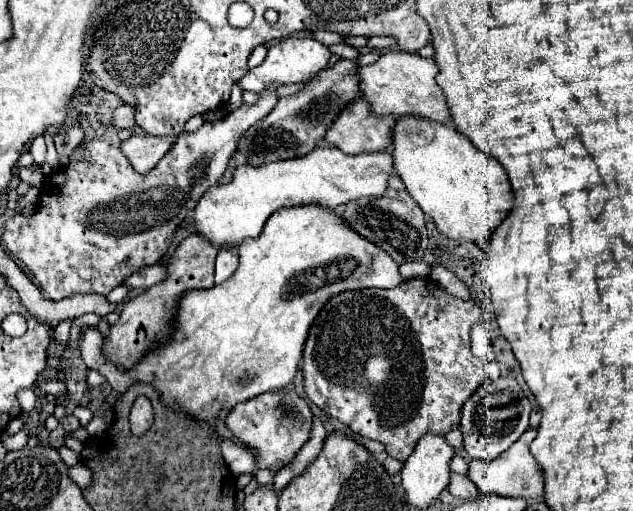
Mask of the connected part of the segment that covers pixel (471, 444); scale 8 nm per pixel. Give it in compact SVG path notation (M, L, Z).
M502 377L494 383L484 383L482 387L478 387L462 407L460 429L464 435L466 455L472 459L482 459L482 461L496 459L512 443L516 443L520 435L528 429L530 411L532 411L532 405L514 379Z

